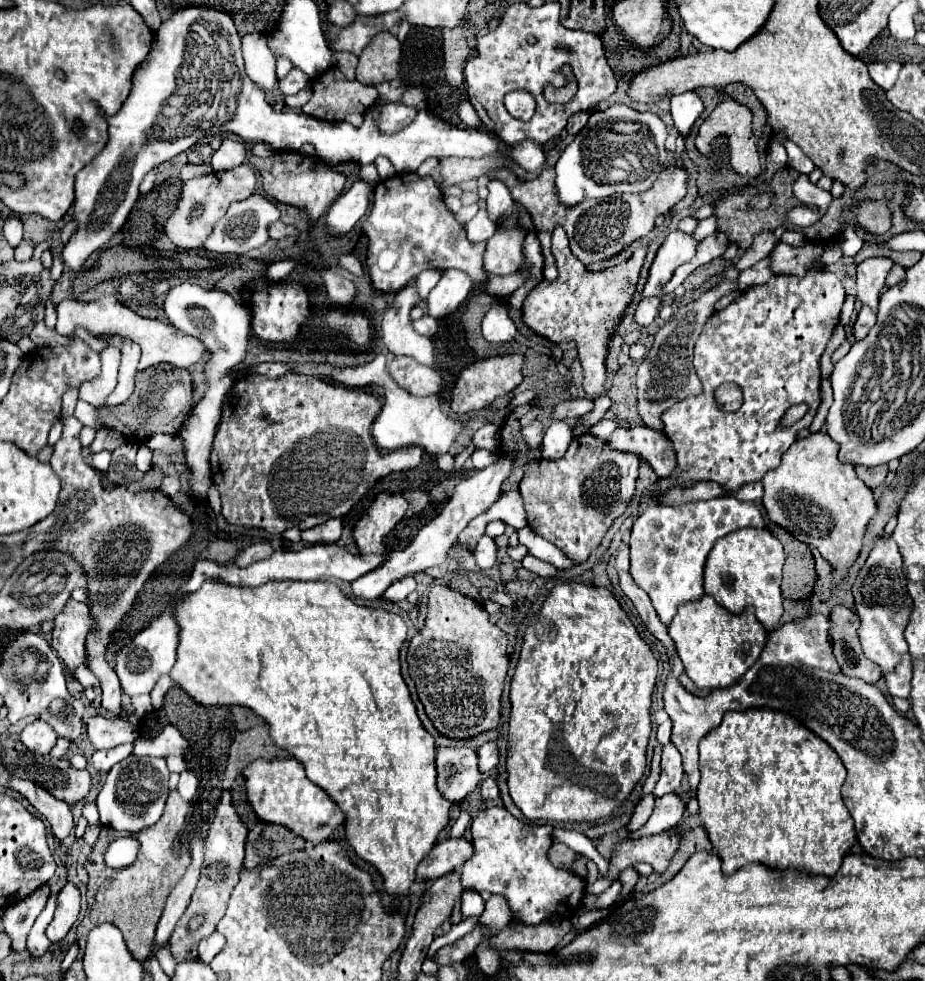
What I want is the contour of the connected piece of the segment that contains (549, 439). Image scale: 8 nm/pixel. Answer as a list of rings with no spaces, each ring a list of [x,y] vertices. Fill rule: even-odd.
[[[552,421],[542,439],[542,457],[560,459],[566,453],[572,437],[572,427],[566,421]]]

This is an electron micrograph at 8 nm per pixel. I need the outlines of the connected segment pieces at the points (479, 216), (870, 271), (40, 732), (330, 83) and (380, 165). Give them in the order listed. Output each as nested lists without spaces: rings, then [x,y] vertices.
[[[482,207],[476,213],[476,217],[472,221],[468,221],[468,225],[466,225],[466,233],[468,233],[470,241],[486,241],[494,235],[494,231],[496,231],[496,227],[492,227],[492,221],[486,213],[486,207]]]
[[[888,257],[866,259],[858,265],[858,283],[856,283],[856,299],[862,305],[868,305],[874,313],[878,311],[878,299],[884,289],[884,279],[892,269],[894,261]]]
[[[34,721],[34,723],[30,723],[30,725],[22,731],[22,735],[20,735],[20,743],[22,743],[28,751],[32,751],[32,753],[36,753],[36,755],[48,755],[50,749],[54,747],[56,739],[58,739],[58,735],[56,735],[54,729],[52,729],[48,723],[44,723],[44,721]]]
[[[330,67],[314,79],[312,93],[312,99],[302,111],[324,121],[344,121],[350,113],[364,113],[366,107],[372,107],[378,99],[374,85],[348,81],[336,67]]]
[[[386,157],[376,159],[374,163],[376,163],[376,169],[378,169],[378,173],[380,173],[380,177],[382,177],[382,179],[388,179],[388,177],[396,175],[396,170],[394,169],[392,163],[386,159]]]

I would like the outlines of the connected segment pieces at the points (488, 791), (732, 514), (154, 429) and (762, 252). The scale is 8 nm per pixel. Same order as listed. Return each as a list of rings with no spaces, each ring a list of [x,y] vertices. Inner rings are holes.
[[[486,777],[484,781],[482,781],[482,785],[480,785],[480,789],[482,789],[482,799],[486,799],[486,801],[492,801],[492,799],[498,799],[498,785],[496,785],[496,781],[492,779],[492,777]]]
[[[732,495],[716,497],[708,501],[696,501],[696,503],[684,503],[684,505],[648,505],[644,513],[634,521],[632,537],[630,537],[630,575],[632,579],[648,593],[652,599],[652,605],[662,619],[664,625],[670,625],[674,615],[678,613],[678,607],[690,601],[698,601],[704,595],[704,563],[714,547],[714,543],[722,537],[726,537],[732,531],[738,531],[742,527],[766,527],[766,519],[762,511],[756,507],[754,501],[740,501]]]
[[[156,365],[136,373],[136,389],[130,399],[116,407],[100,407],[98,423],[106,429],[116,429],[126,441],[144,441],[154,433],[176,433],[180,431],[186,415],[194,407],[194,383],[186,369],[176,369],[172,365]],[[168,371],[172,371],[172,377]]]
[[[766,233],[766,235],[758,235],[758,239],[754,239],[754,243],[752,243],[752,247],[748,249],[748,251],[744,251],[744,255],[736,261],[736,271],[744,271],[744,269],[750,269],[752,265],[756,265],[758,261],[762,261],[768,253],[770,253],[770,249],[776,245],[778,241],[776,241],[776,237],[774,237],[774,233]]]

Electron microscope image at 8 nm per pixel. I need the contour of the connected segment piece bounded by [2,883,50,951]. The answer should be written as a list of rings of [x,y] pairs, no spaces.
[[[44,883],[32,895],[16,901],[4,911],[4,917],[2,917],[4,929],[12,937],[12,947],[16,951],[22,951],[26,947],[26,935],[32,929],[40,911],[44,909],[48,897],[50,897],[50,883]]]

